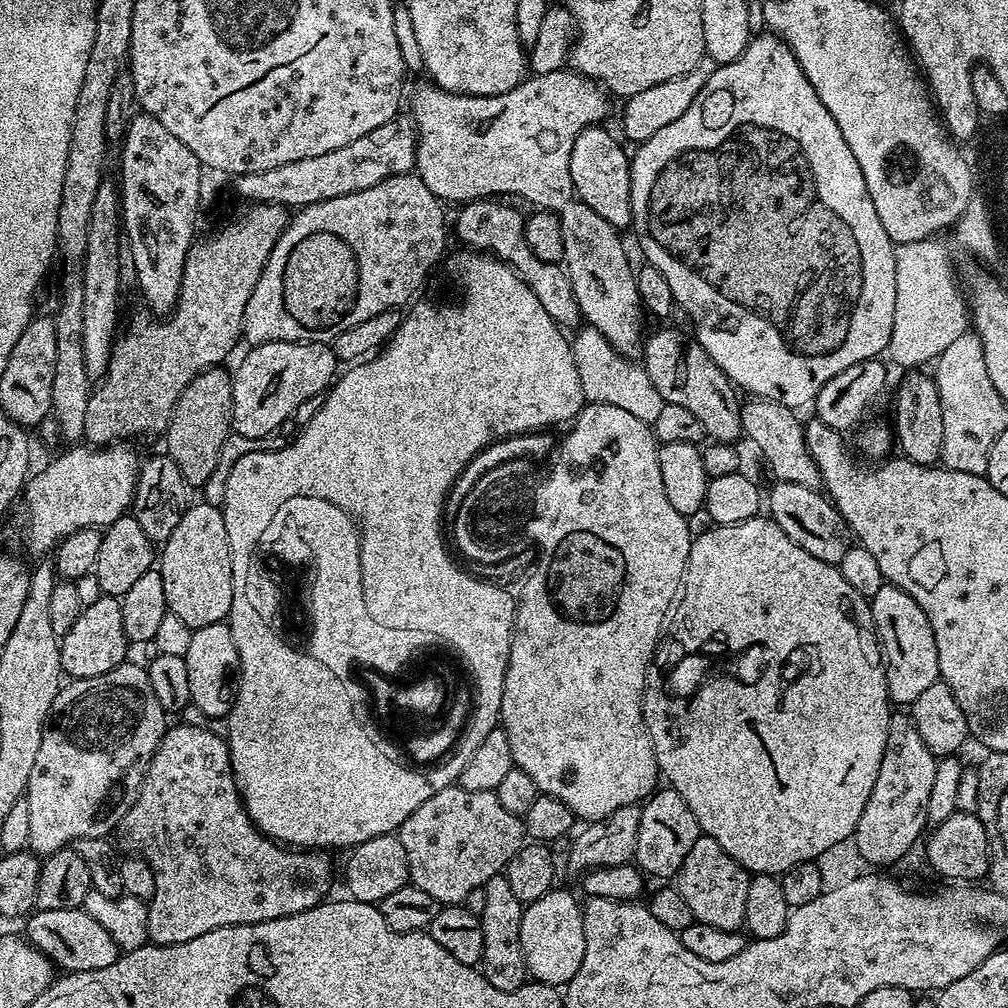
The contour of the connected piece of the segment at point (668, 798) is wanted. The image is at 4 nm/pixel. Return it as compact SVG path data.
M671 786L661 787L643 801L640 808L638 846L634 863L641 873L649 877L657 876L660 882L667 881L664 880L667 876L679 877L682 862L686 862L686 854L690 854L694 842L698 842L701 835L698 818L694 818L694 810L686 806L686 798L682 798L682 794L678 794L678 790Z

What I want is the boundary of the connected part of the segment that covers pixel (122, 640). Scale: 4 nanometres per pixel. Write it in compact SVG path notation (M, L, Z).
M101 594L98 602L81 607L78 622L74 622L74 626L70 626L70 630L59 641L63 675L72 680L81 680L106 674L125 663L129 643L122 630L120 600Z

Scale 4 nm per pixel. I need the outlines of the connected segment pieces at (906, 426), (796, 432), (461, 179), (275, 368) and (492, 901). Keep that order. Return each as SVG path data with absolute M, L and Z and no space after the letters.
M908 370L903 373L900 385L896 388L896 409L892 412L891 427L894 429L894 444L903 459L915 464L935 465L942 454L944 431L942 430L942 398L938 398L935 375L928 376L924 370Z
M776 398L745 399L740 410L743 435L749 436L760 447L760 452L772 467L777 481L798 483L800 486L819 489L820 471L806 446L805 421L799 420L784 404L787 403Z
M575 70L529 75L514 90L497 96L463 96L437 88L431 82L425 84L425 88L413 94L410 109L411 118L416 123L415 171L422 182L426 182L442 202L521 196L537 209L558 213L564 243L562 264L574 286L574 298L578 298L581 317L587 327L597 328L602 338L606 338L621 356L639 357L646 339L646 313L636 289L634 264L628 261L628 252L620 241L621 233L610 226L602 214L594 214L594 210L578 199L570 178L570 150L574 150L574 138L578 138L584 128L599 125L608 112L609 97L605 89Z
M270 342L257 344L247 349L244 361L232 372L232 432L246 438L262 438L273 435L280 427L296 416L298 406L306 402L306 398L327 393L330 385L337 379L338 361L331 347L324 342Z
M507 875L490 878L483 887L486 890L486 907L479 918L484 949L478 967L490 986L497 990L518 990L529 979L528 967L522 958L522 914L525 905L514 898L514 889L510 887Z

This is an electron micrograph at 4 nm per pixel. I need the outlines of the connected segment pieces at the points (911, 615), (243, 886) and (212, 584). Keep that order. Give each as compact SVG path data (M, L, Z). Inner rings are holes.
M885 583L878 594L870 598L872 606L872 620L876 623L876 634L880 641L885 666L886 682L888 683L888 698L893 705L910 706L928 687L934 686L940 680L938 670L938 646L934 646L934 630L930 630L930 618L922 614L922 606L906 594L898 586Z
M183 722L177 724L177 728L172 726L165 731L160 745L156 748L156 753L146 765L146 771L142 776L144 785L140 788L140 797L129 808L123 809L119 825L114 832L118 844L118 839L120 839L119 847L121 849L124 847L125 853L141 856L150 866L150 870L154 870L156 889L151 900L147 901L149 941L153 944L190 942L194 938L202 938L202 934L210 934L210 930L218 930L231 924L257 924L263 920L298 914L302 910L310 910L314 906L325 903L326 897L329 895L329 893L327 894L328 887L332 884L332 864L324 857L327 855L320 850L297 850L291 846L277 844L276 841L258 831L256 824L249 818L248 812L244 808L240 792L236 789L236 779L232 773L232 759L228 753L225 737L221 733L219 736L218 733L211 732L208 726Z
M203 502L189 506L182 514L182 522L174 526L174 534L159 549L158 571L169 613L175 619L193 630L227 621L233 579L223 511Z

